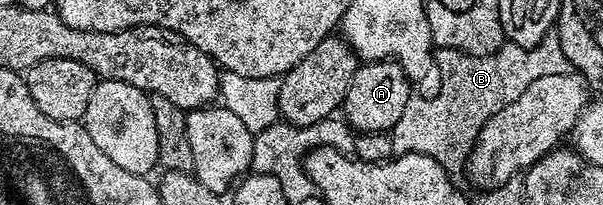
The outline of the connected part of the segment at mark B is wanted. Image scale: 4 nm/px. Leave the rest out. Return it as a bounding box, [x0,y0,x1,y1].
[391,45,571,169]

